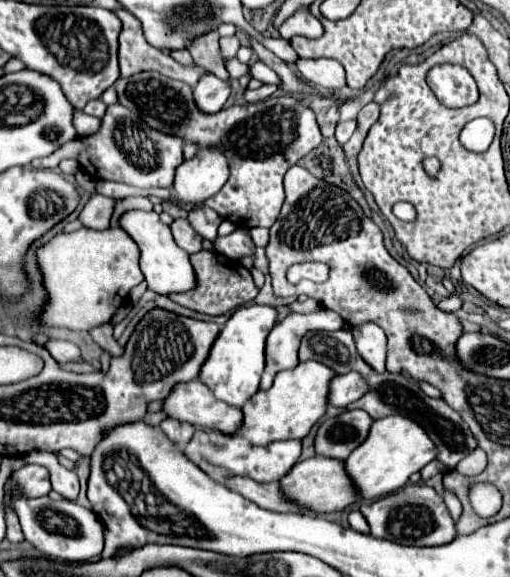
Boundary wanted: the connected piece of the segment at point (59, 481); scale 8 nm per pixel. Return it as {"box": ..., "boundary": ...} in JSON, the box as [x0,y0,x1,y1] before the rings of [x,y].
{"box":[24,452,78,500],"boundary":[[[30,452],[24,456],[26,462],[30,464],[42,464],[48,468],[50,472],[50,482],[52,482],[52,490],[60,492],[62,496],[66,496],[68,500],[76,500],[78,496],[78,476],[74,470],[64,468],[56,454],[50,452]]]}

